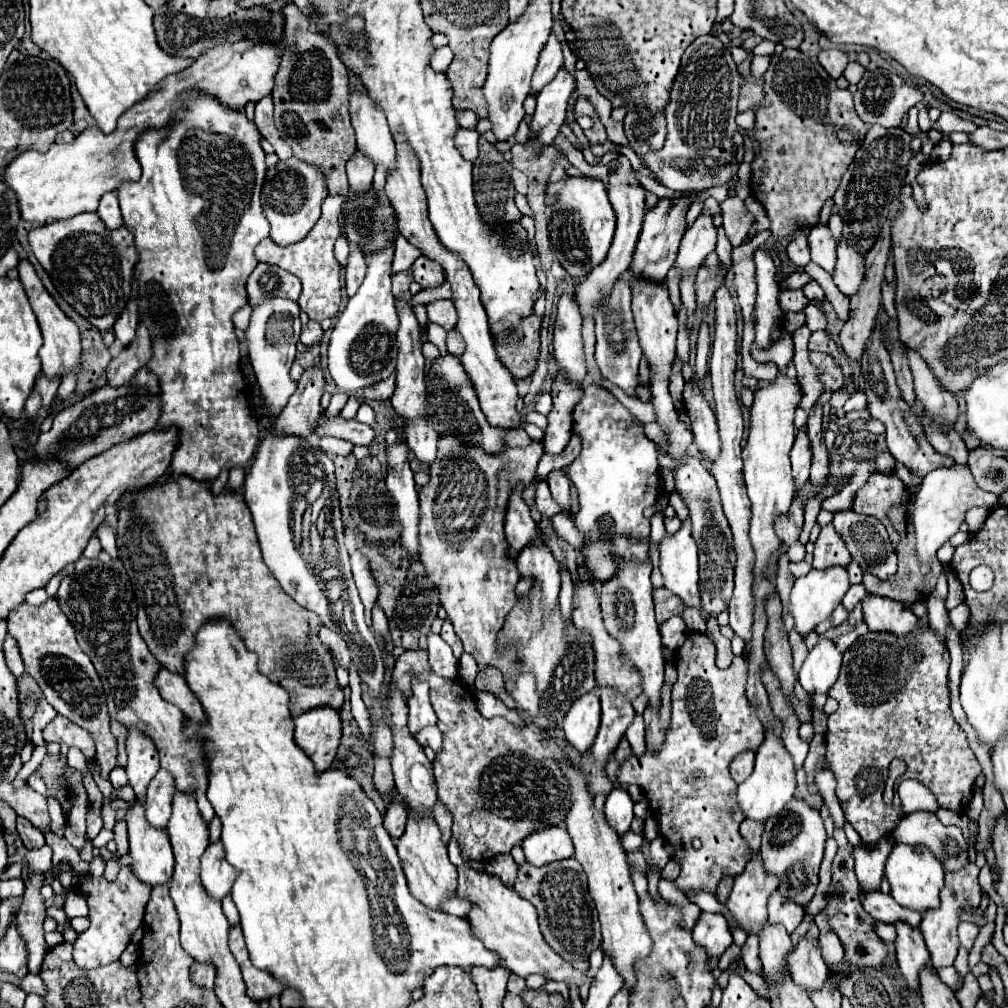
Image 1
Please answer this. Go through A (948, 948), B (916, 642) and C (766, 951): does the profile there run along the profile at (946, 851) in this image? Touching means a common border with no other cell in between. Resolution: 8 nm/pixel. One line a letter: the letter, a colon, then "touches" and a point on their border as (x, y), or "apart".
A: touches (958, 869)
B: touches (894, 827)
C: apart

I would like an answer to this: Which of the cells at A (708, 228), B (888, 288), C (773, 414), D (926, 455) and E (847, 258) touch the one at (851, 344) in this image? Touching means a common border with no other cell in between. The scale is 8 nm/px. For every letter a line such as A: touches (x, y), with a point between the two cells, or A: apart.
A: apart
B: touches (881, 294)
C: apart
D: touches (868, 341)
E: touches (863, 276)

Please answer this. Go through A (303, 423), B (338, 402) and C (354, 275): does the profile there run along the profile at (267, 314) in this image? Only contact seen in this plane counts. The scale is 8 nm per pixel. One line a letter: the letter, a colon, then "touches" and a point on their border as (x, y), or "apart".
A: touches (286, 403)
B: apart
C: apart

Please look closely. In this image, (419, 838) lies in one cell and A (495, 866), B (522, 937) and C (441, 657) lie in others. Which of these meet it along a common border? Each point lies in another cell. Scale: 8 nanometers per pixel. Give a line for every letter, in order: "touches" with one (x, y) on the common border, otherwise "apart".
A: apart
B: touches (454, 868)
C: apart

